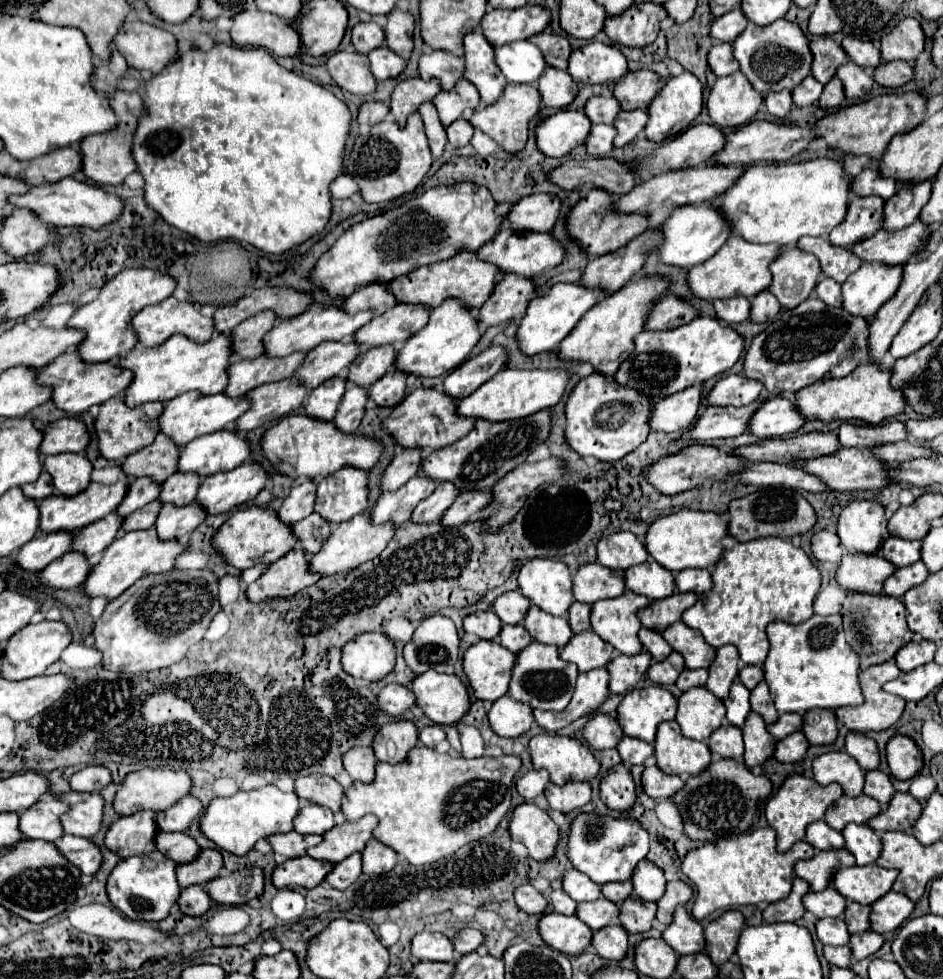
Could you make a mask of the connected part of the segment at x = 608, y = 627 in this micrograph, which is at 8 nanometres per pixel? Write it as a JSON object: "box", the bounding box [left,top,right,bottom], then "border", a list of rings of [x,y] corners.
{"box":[592,590,650,654],"border":[[[626,590],[620,598],[598,600],[596,604],[592,604],[592,630],[622,654],[640,654],[644,646],[638,638],[638,630],[642,628],[642,622],[638,620],[638,610],[646,608],[648,604],[650,600],[646,596],[638,596],[630,590]]]}

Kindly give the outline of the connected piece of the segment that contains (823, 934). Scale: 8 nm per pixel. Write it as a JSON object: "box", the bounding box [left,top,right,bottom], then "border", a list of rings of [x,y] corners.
{"box":[816,918,850,946],"border":[[[822,918],[816,922],[816,934],[822,944],[846,946],[850,942],[850,932],[842,918]]]}

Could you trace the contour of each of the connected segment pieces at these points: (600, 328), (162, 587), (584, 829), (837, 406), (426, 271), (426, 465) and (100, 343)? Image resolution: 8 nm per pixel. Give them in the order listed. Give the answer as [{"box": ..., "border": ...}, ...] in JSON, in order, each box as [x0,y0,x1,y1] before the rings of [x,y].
[{"box":[556,276,668,378],"border":[[[634,276],[622,290],[616,294],[602,298],[582,320],[576,324],[574,332],[566,336],[566,340],[560,342],[556,356],[562,360],[574,360],[574,362],[590,362],[594,372],[600,372],[606,378],[612,378],[618,366],[630,358],[634,352],[634,336],[644,330],[644,320],[660,296],[664,296],[668,290],[668,280],[652,276],[652,278],[640,278]]]},{"box":[94,570,220,672],"border":[[[170,570],[166,574],[142,576],[122,596],[108,602],[102,616],[94,622],[94,648],[102,652],[102,666],[112,672],[152,672],[180,662],[188,648],[202,640],[214,614],[220,610],[218,580],[210,570]]]},{"box":[568,814,648,884],"border":[[[578,814],[572,822],[568,840],[568,858],[596,884],[624,882],[632,878],[632,872],[640,860],[648,854],[648,832],[630,818],[612,818],[600,814]]]},{"box":[794,364,906,426],"border":[[[860,364],[854,372],[844,378],[828,378],[818,384],[802,388],[796,394],[798,400],[794,402],[800,416],[806,420],[820,420],[820,422],[862,422],[868,426],[876,426],[886,418],[902,414],[906,408],[906,400],[902,392],[890,386],[890,368],[878,368],[876,364]]]},{"box":[388,252,498,310],"border":[[[460,252],[450,260],[422,266],[406,276],[398,276],[390,280],[388,286],[390,286],[390,292],[394,292],[396,302],[402,302],[402,304],[424,304],[428,308],[436,308],[446,298],[456,298],[466,308],[472,310],[472,308],[480,308],[488,300],[496,280],[498,280],[498,268],[494,264],[486,264],[478,260],[474,252]]]},{"box":[420,410,550,490],"border":[[[542,410],[534,416],[510,422],[476,420],[474,428],[464,438],[424,456],[420,472],[434,482],[452,482],[458,490],[490,490],[502,476],[526,462],[534,446],[542,444],[548,438],[550,428],[550,410]]]},{"box":[66,270,176,362],"border":[[[124,270],[118,276],[114,276],[98,294],[96,300],[90,304],[78,308],[74,316],[66,322],[66,326],[84,330],[84,340],[78,344],[76,352],[80,354],[80,360],[84,362],[114,362],[116,358],[122,358],[126,352],[130,352],[136,346],[136,336],[132,332],[132,316],[138,314],[144,306],[158,304],[164,298],[172,294],[176,288],[174,278],[156,272],[156,270]]]}]

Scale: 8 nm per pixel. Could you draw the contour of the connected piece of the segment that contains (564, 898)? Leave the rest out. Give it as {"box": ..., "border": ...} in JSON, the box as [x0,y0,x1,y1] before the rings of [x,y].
{"box":[550,890,578,914],"border":[[[554,890],[552,896],[550,896],[550,900],[552,900],[554,910],[560,912],[560,914],[574,914],[576,912],[578,904],[564,890]]]}

